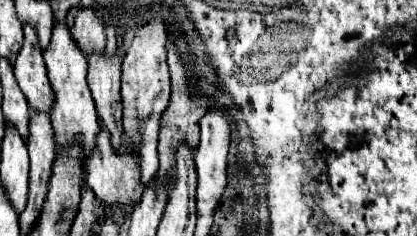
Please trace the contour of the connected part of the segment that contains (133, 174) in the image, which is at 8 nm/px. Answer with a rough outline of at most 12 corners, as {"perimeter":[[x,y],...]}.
{"perimeter":[[101,129],[87,161],[87,185],[105,207],[131,205],[143,193],[139,159],[113,151]]}

